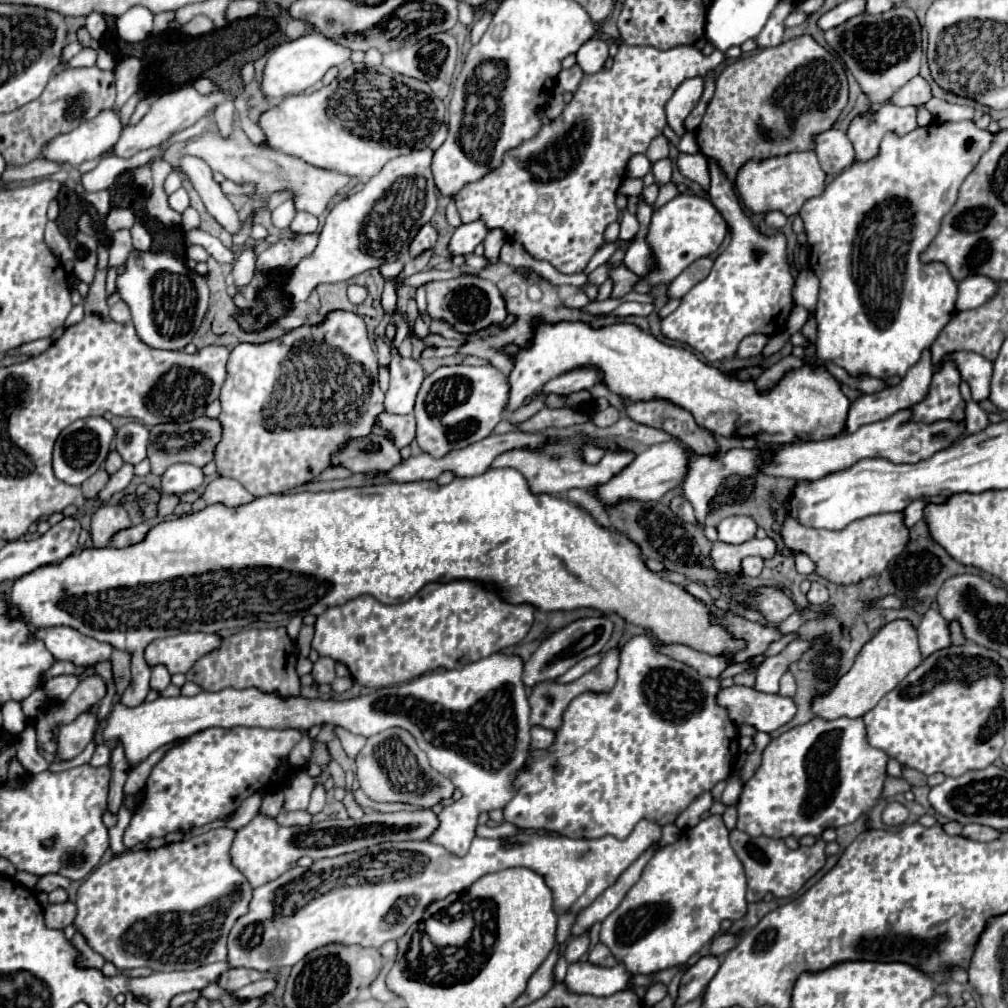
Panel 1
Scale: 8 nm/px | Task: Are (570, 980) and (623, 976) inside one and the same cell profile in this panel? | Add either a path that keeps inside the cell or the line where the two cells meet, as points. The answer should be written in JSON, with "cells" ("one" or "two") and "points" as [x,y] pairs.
{"cells":"one","points":[[591,972]]}

